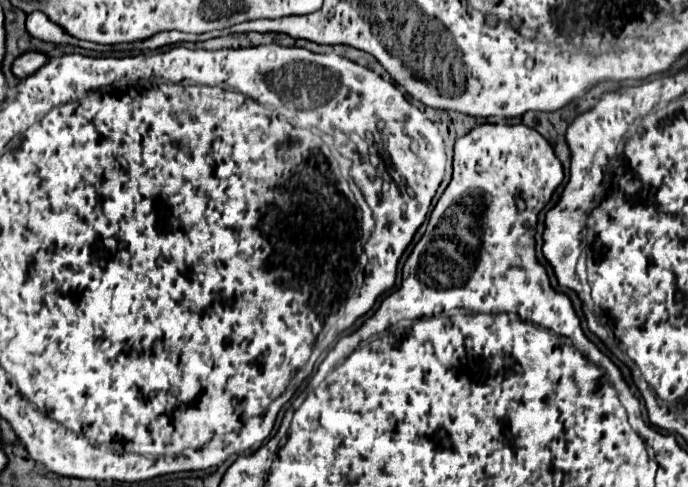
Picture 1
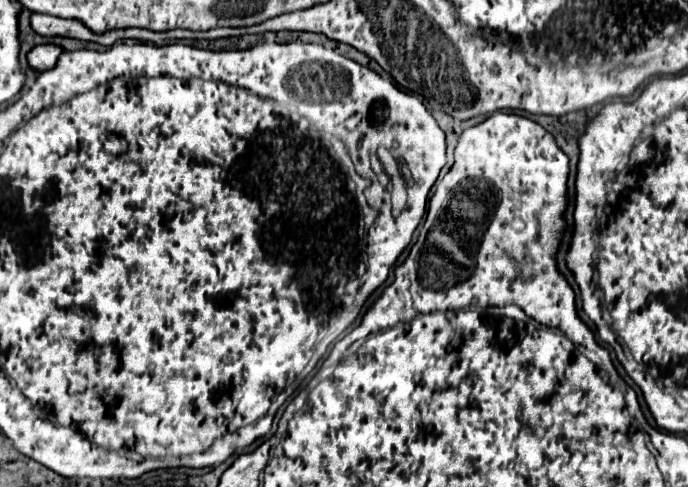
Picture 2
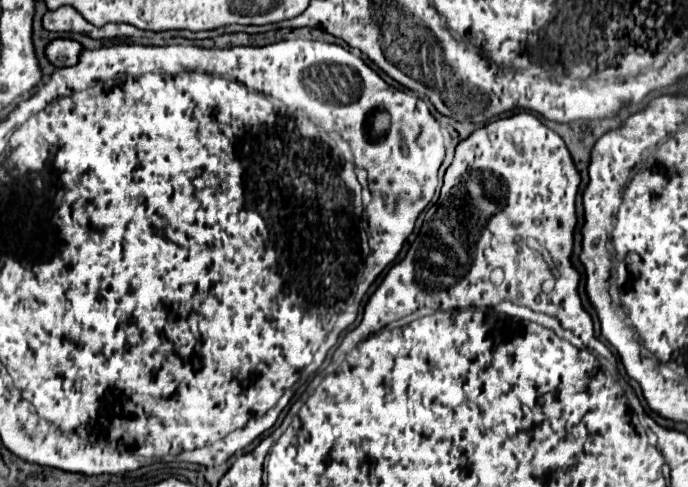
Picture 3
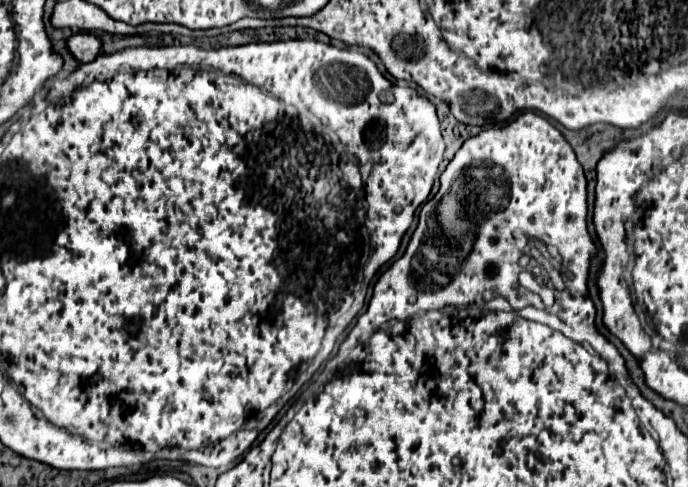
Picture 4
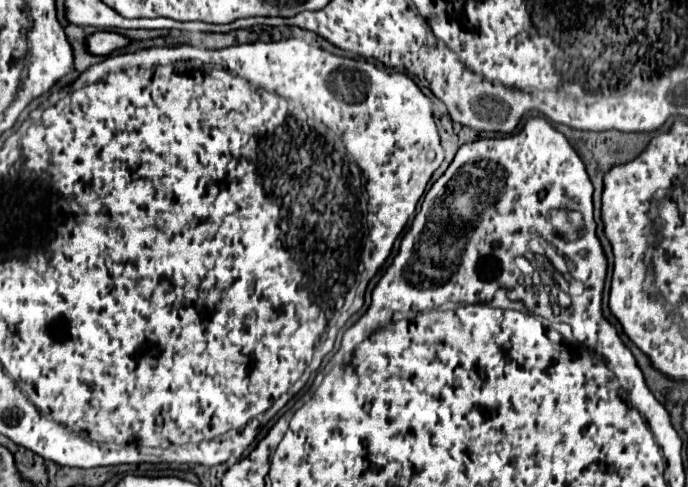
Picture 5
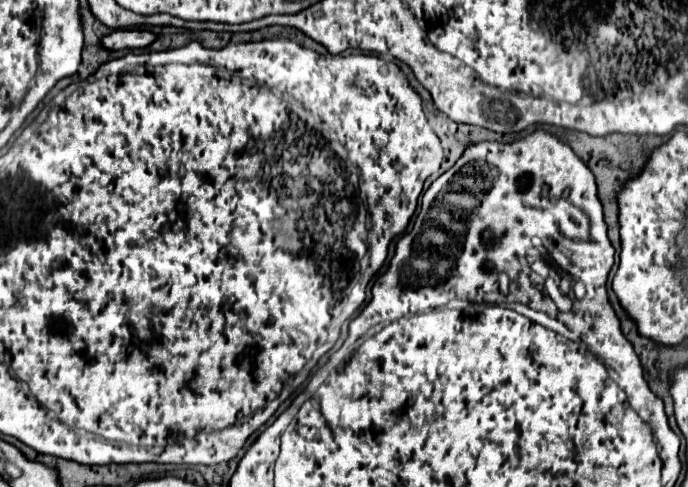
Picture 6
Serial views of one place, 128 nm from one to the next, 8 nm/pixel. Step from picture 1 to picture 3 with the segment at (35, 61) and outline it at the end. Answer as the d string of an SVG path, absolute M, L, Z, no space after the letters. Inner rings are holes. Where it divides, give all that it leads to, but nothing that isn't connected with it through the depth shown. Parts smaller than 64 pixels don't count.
M58 38L58 40L52 40L44 54L46 58L56 66L56 68L64 68L64 66L74 66L78 62L78 56L80 56L80 50L82 46L74 40L64 40L64 38Z

